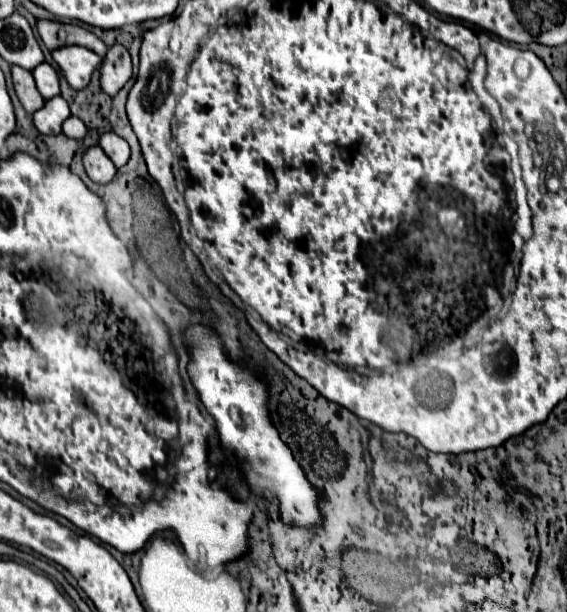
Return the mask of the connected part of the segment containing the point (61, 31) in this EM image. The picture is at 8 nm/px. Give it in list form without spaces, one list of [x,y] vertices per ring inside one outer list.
[[[38,21],[38,35],[42,39],[42,43],[54,51],[58,47],[66,47],[66,45],[80,45],[86,47],[94,53],[98,53],[100,57],[106,55],[108,47],[90,31],[72,25],[72,23],[54,23],[54,21]]]

